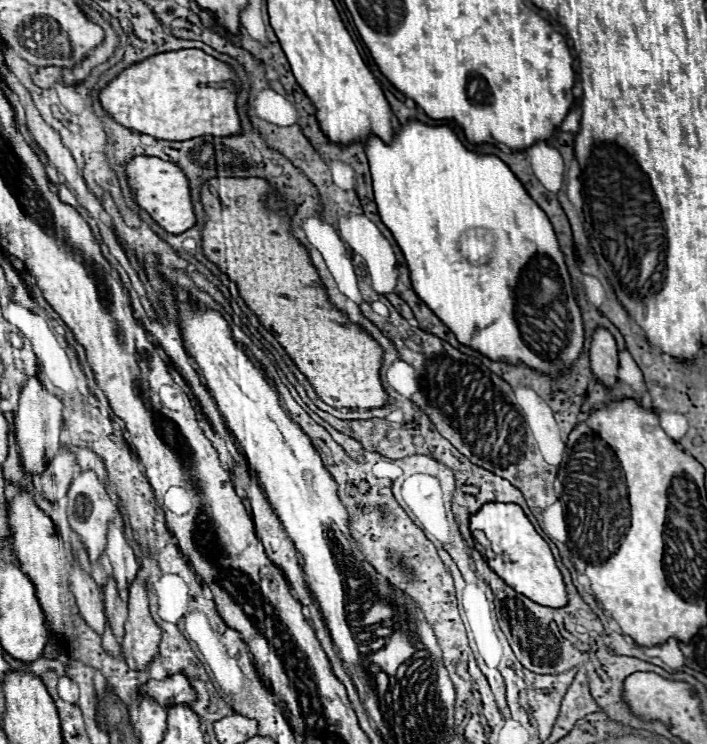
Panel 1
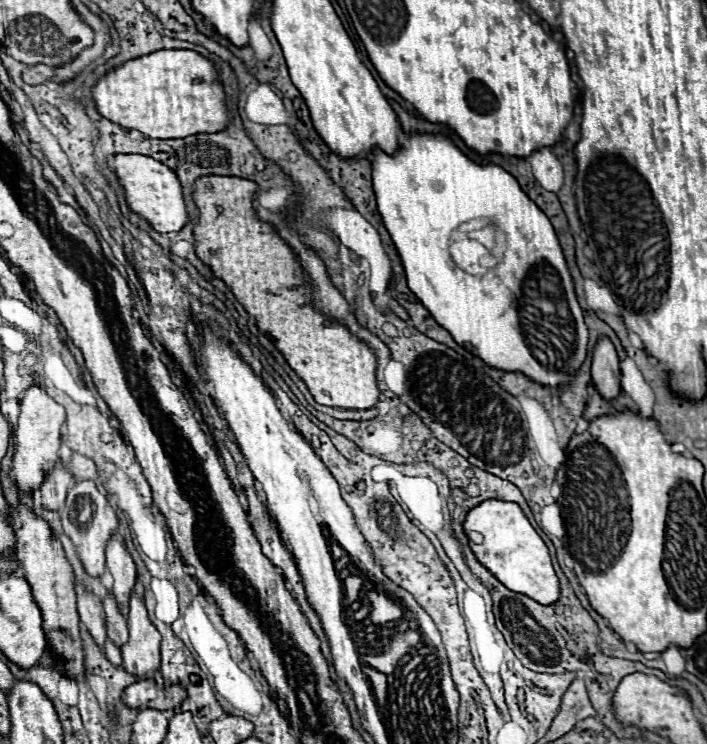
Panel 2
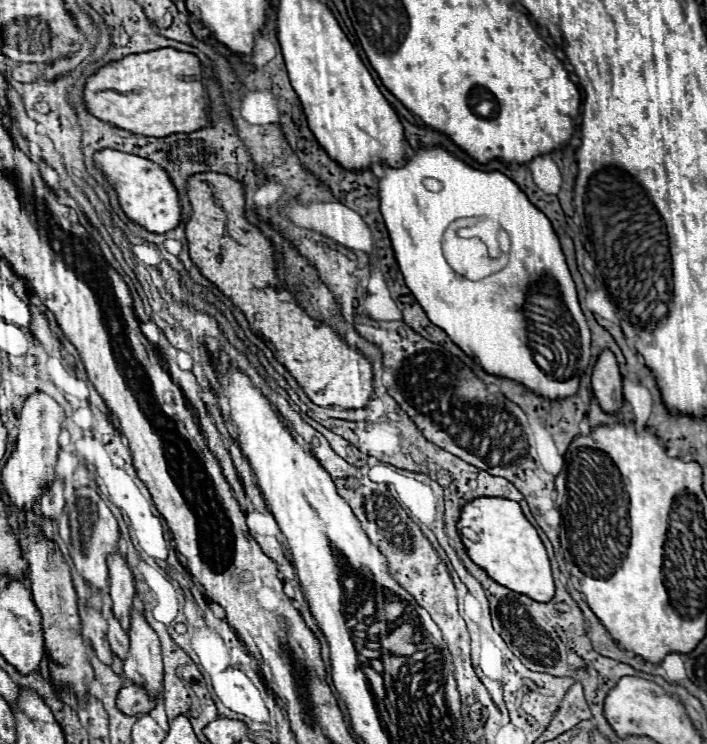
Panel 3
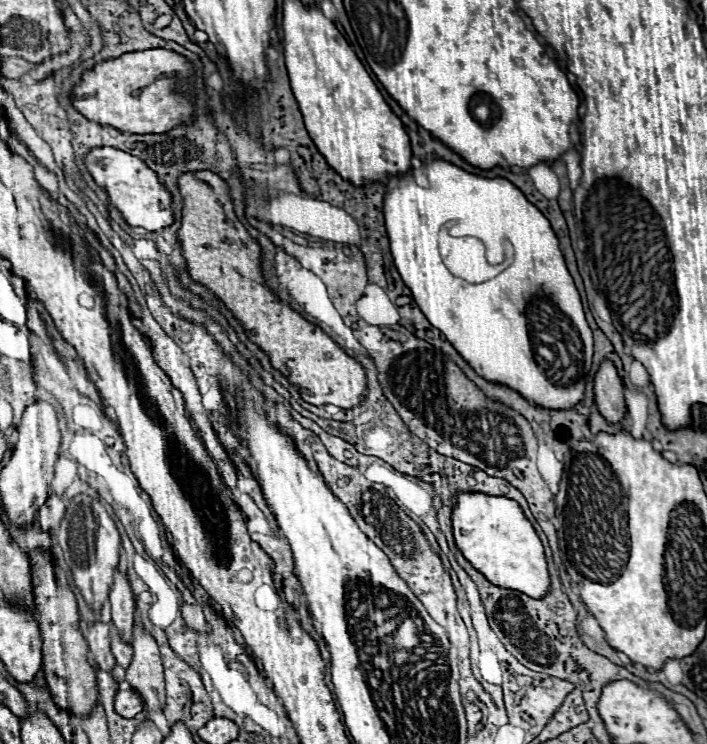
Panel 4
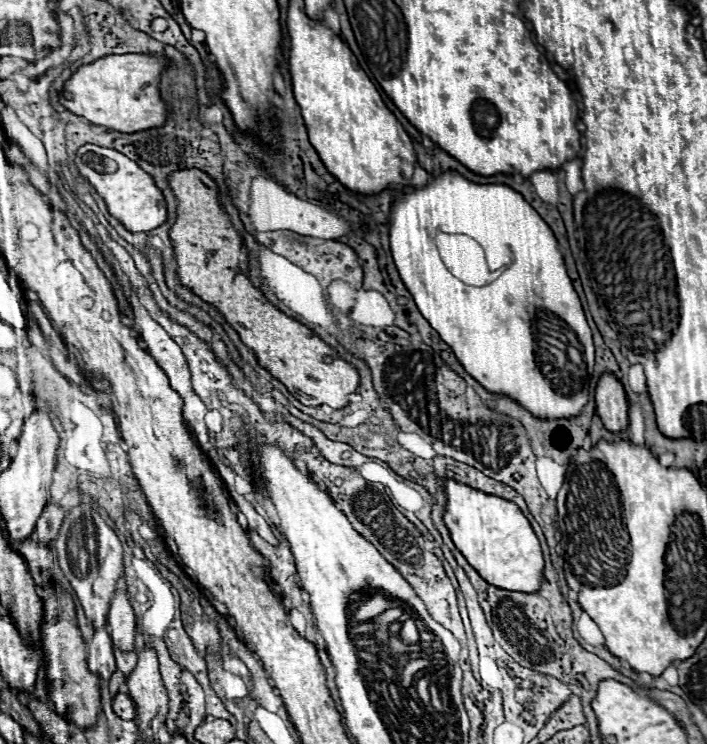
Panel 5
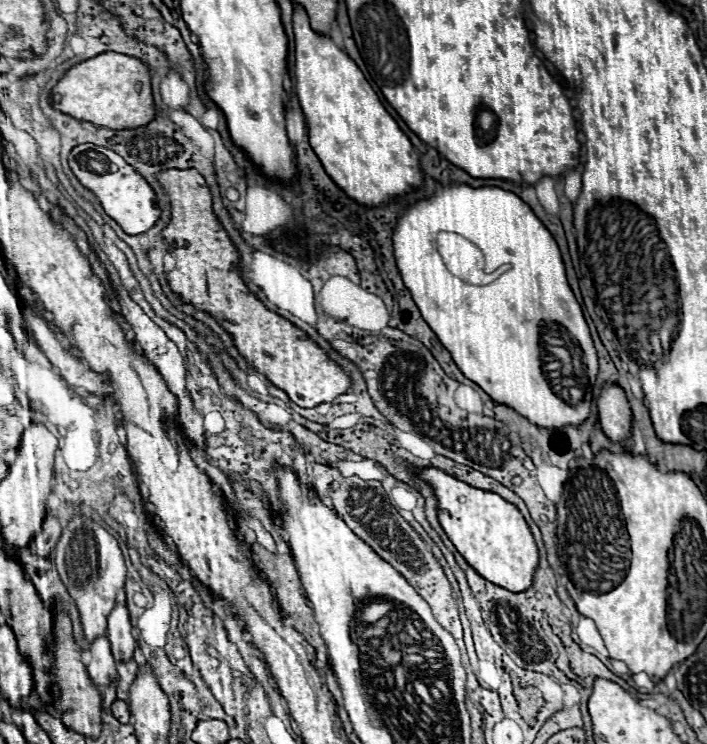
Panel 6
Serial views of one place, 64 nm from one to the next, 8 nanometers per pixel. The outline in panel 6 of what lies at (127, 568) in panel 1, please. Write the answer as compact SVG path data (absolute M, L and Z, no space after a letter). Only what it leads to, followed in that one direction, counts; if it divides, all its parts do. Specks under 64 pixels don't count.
M116 602L114 610L108 616L108 640L112 644L112 654L116 660L130 660L136 648L132 636L132 622L126 602Z

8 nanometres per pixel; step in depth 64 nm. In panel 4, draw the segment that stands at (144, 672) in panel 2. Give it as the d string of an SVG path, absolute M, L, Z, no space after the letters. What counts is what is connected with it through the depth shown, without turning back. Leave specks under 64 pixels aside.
M138 622L134 626L132 648L134 656L130 666L126 668L126 680L144 698L146 712L164 708L166 694L164 694L164 674L158 644L154 636L148 634L144 626Z

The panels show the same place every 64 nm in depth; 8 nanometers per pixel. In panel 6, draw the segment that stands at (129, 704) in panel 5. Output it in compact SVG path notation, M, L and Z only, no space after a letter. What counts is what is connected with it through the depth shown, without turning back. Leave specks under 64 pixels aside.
M116 700L116 702L112 704L112 714L114 714L114 718L118 718L120 722L128 724L128 722L130 722L130 710L128 710L128 702L124 702L124 700Z

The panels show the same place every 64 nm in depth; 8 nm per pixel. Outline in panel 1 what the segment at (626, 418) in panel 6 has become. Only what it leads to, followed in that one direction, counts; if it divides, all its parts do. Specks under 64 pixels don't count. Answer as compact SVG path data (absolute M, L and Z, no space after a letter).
M596 328L590 342L590 362L594 376L606 386L614 386L618 376L618 350L614 336L606 328Z

